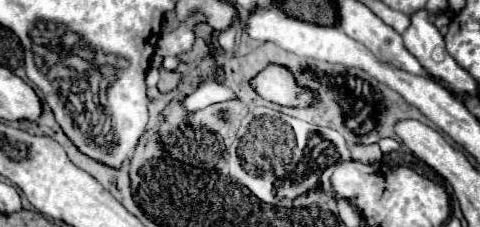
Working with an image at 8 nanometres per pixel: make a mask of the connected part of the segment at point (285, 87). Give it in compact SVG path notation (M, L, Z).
M267 66L257 78L251 80L251 84L265 100L281 106L307 106L313 102L313 94L299 88L285 66Z

